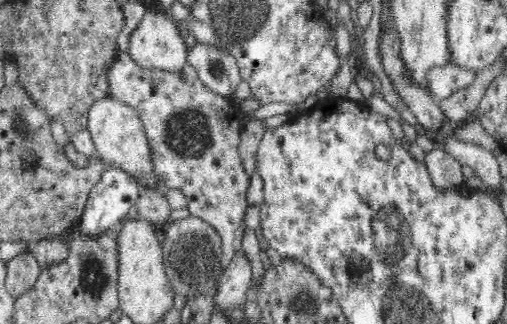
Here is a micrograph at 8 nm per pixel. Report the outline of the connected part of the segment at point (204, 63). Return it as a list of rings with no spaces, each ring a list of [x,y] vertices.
[[[196,42],[188,51],[187,63],[195,69],[207,89],[228,99],[241,83],[235,57],[213,45]]]

